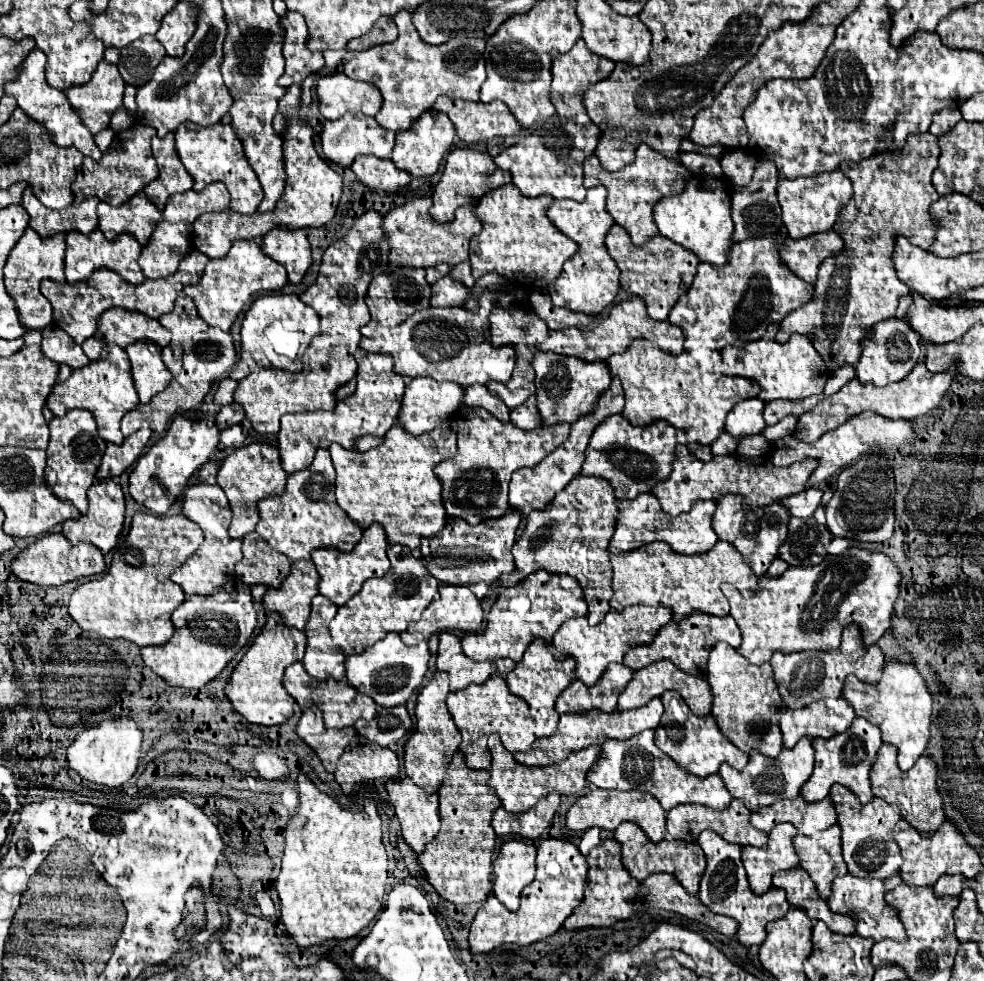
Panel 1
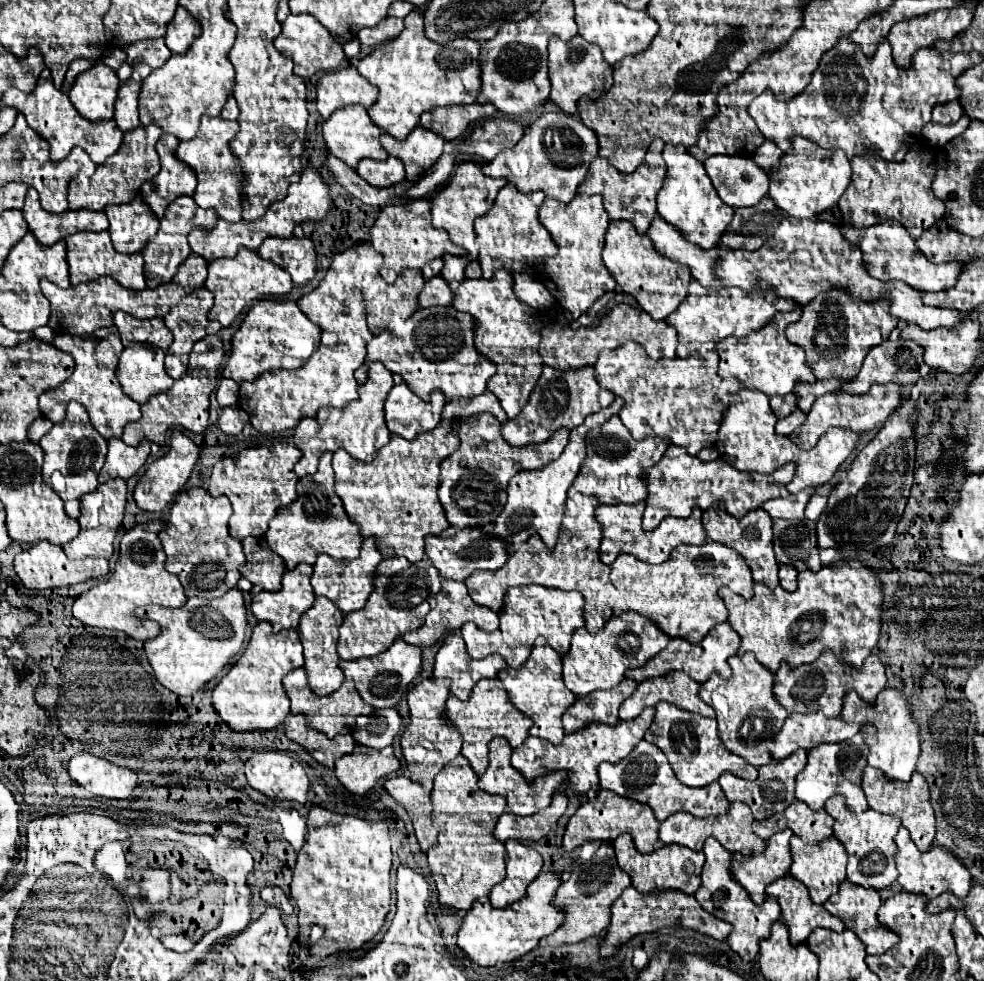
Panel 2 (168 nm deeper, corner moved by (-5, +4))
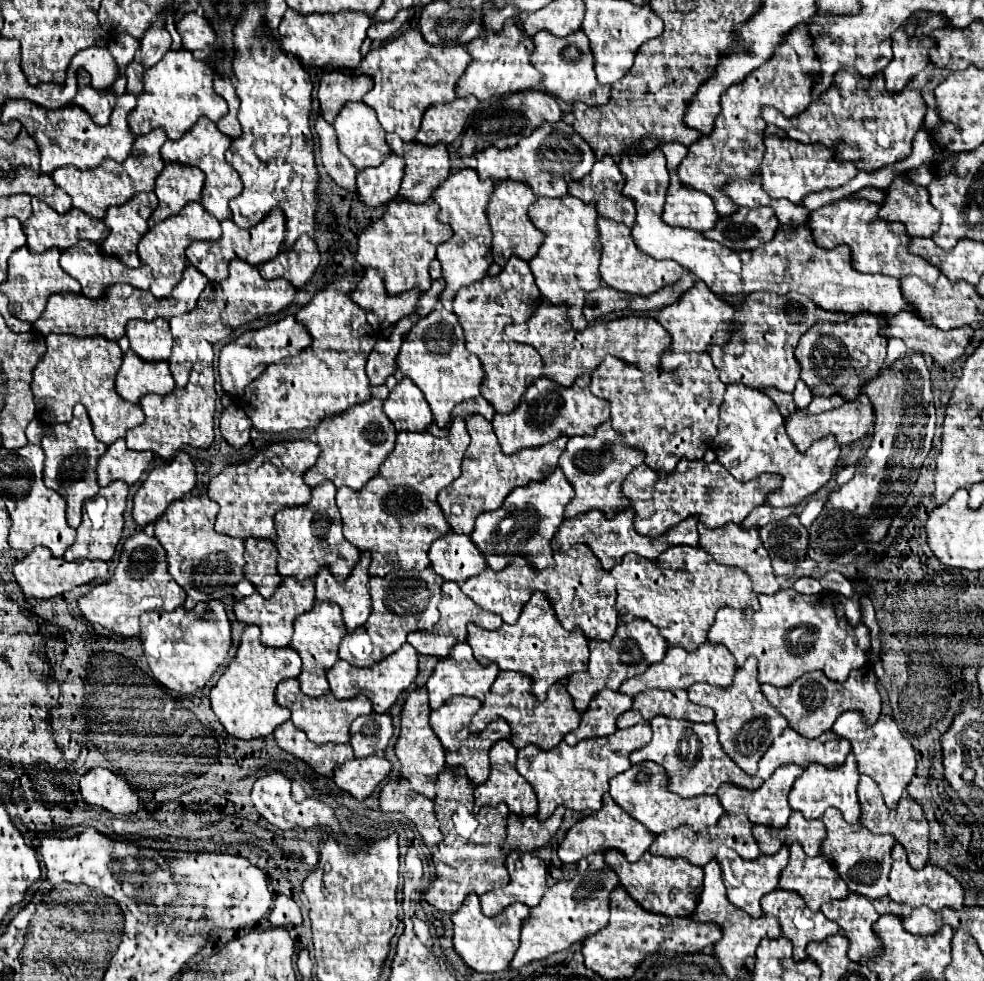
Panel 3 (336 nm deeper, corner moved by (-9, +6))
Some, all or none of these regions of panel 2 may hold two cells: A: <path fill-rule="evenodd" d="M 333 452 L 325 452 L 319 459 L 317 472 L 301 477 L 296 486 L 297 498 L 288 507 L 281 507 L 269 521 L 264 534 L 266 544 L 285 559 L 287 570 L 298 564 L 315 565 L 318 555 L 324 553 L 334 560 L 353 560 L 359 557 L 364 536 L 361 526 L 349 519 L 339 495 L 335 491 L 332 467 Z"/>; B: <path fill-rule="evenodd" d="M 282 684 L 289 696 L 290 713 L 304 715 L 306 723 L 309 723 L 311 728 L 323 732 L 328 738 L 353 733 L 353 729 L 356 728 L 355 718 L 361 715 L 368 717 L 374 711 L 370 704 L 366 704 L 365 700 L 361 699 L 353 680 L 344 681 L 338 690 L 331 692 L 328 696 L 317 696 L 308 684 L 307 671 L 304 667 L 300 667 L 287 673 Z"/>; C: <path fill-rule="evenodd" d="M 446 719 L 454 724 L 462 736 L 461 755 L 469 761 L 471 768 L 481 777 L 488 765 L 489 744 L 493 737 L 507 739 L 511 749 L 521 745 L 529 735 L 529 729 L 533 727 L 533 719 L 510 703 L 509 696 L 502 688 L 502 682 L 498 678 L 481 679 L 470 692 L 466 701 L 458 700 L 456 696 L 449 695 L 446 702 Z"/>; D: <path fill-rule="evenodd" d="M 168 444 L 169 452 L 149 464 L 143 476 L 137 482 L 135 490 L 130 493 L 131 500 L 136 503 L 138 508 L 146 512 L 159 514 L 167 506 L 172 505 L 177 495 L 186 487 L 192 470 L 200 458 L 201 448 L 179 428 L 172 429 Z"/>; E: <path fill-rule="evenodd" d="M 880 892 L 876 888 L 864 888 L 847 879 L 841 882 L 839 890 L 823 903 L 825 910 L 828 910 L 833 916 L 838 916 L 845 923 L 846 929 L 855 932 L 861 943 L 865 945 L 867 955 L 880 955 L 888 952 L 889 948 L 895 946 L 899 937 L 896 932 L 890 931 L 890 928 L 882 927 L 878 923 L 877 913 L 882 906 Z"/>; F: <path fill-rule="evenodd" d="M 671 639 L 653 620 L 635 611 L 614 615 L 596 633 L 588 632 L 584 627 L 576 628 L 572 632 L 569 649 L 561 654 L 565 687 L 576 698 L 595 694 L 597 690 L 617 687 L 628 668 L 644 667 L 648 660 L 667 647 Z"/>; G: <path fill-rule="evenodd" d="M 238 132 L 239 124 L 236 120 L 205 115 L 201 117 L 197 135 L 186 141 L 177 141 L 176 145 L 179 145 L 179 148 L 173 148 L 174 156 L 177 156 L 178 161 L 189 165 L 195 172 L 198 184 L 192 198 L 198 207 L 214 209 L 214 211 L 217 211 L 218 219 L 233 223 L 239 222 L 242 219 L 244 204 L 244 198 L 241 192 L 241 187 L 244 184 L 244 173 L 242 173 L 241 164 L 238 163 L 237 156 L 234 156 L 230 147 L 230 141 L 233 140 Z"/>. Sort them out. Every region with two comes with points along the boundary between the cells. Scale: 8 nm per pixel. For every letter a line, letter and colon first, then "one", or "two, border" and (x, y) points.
A: one
B: one
C: one
D: one
E: one
F: one
G: one

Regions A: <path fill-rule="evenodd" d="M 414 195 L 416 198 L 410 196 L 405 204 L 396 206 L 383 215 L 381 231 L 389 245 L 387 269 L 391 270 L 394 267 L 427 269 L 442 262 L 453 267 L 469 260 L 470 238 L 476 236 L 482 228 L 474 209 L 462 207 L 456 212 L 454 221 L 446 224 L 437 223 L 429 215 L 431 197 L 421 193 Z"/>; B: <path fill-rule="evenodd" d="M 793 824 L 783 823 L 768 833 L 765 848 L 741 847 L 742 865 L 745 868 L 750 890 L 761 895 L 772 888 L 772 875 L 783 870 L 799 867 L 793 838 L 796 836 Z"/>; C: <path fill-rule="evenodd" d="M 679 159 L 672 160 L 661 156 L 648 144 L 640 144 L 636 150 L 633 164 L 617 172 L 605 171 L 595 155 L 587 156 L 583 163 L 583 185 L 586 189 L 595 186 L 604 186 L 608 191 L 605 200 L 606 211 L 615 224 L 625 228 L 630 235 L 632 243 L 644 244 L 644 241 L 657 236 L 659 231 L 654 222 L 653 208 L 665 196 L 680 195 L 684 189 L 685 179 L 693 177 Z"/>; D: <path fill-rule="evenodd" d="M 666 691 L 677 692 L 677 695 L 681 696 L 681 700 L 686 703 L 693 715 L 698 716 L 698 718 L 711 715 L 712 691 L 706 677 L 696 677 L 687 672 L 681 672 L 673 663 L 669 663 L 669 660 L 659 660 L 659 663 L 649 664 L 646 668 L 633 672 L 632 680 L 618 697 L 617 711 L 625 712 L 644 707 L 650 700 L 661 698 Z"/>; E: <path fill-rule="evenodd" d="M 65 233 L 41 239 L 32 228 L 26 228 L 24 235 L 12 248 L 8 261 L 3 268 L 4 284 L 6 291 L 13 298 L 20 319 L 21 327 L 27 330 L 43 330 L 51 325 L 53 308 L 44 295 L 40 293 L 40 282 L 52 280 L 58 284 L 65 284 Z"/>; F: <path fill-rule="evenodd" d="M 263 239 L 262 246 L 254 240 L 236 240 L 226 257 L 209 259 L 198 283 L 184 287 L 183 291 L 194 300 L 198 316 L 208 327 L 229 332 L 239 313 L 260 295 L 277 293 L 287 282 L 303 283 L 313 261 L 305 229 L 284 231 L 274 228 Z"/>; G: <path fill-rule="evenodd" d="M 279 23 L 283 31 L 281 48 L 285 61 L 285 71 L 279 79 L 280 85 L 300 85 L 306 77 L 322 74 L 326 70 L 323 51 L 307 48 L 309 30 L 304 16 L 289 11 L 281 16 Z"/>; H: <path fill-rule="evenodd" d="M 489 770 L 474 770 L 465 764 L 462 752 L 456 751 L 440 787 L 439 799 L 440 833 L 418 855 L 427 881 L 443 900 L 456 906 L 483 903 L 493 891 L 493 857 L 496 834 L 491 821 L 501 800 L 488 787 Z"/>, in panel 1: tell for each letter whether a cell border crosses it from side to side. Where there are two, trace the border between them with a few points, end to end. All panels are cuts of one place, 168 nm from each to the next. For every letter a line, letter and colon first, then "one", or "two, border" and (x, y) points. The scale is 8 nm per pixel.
A: one
B: one
C: one
D: one
E: one
F: two, border (260, 246), (259, 248), (266, 255), (285, 269), (289, 281)
G: one
H: one

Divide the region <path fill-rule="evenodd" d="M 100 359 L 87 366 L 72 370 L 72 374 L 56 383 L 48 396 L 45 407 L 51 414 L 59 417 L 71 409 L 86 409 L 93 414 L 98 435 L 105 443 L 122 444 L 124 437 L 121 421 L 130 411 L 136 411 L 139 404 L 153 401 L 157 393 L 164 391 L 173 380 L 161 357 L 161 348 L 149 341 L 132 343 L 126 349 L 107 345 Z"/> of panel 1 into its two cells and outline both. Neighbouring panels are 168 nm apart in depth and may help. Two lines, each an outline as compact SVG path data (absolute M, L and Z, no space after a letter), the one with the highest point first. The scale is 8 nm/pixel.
M149 341L129 344L126 353L131 364L131 378L138 391L140 404L153 401L157 393L164 391L173 380L161 357L161 348Z
M107 345L100 359L91 361L87 366L72 370L72 374L56 383L48 396L45 407L51 414L59 417L71 409L86 409L93 414L98 435L105 443L122 444L124 437L121 421L130 411L139 407L139 395L131 378L131 364L126 349Z

